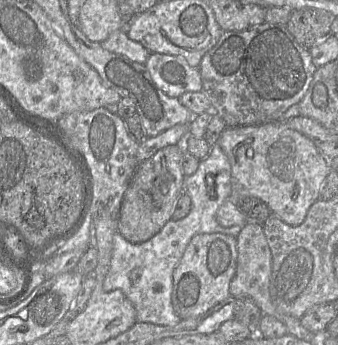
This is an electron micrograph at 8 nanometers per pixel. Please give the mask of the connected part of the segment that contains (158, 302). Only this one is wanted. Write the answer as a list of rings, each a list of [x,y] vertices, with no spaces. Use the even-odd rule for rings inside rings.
[[[214,144],[209,155],[200,160],[196,172],[184,179],[184,193],[191,198],[189,214],[180,220],[169,220],[149,240],[142,243],[129,242],[119,231],[113,238],[113,252],[109,271],[104,279],[105,291],[120,289],[136,310],[137,322],[174,326],[182,319],[172,304],[173,273],[189,242],[196,234],[224,233],[238,237],[244,226],[221,226],[216,220],[218,208],[233,197],[231,166],[227,159],[219,159],[220,146]]]

